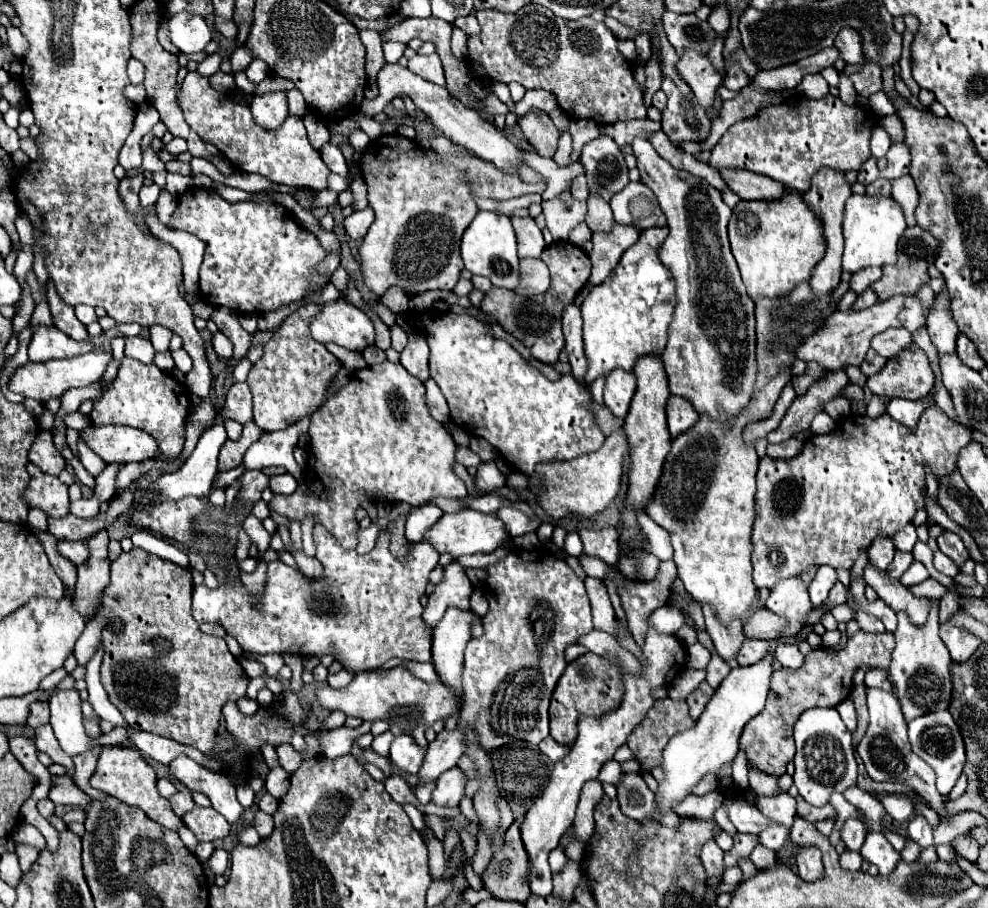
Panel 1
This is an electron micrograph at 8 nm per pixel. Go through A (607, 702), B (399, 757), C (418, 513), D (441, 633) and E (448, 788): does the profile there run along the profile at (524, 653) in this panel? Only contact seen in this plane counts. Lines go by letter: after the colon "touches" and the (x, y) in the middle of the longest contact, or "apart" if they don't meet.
A: touches (551, 697)
B: touches (423, 760)
C: apart
D: touches (462, 667)
E: touches (445, 771)

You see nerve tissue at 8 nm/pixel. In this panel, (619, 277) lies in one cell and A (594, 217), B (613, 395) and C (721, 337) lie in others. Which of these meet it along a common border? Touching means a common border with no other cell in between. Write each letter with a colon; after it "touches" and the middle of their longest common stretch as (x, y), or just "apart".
A: apart
B: touches (619, 368)
C: touches (674, 287)

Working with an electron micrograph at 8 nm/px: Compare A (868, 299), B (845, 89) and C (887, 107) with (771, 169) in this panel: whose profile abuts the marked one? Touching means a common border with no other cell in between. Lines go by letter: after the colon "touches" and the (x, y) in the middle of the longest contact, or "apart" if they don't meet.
A: apart
B: touches (844, 102)
C: touches (873, 113)

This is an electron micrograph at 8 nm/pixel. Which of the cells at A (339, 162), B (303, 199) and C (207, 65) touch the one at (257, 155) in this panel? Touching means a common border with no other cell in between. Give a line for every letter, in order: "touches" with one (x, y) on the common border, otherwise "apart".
A: touches (324, 162)
B: touches (306, 186)
C: touches (201, 74)

